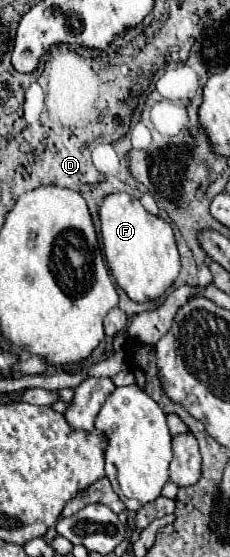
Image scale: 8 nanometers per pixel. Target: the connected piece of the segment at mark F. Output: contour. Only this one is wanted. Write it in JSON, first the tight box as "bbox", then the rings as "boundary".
{"bbox":[99,193,181,303],"boundary":[[[127,193],[107,195],[99,209],[99,221],[105,245],[105,259],[117,285],[135,303],[147,303],[163,297],[163,293],[173,285],[181,269],[171,225],[161,217],[147,213],[139,199]]]}

